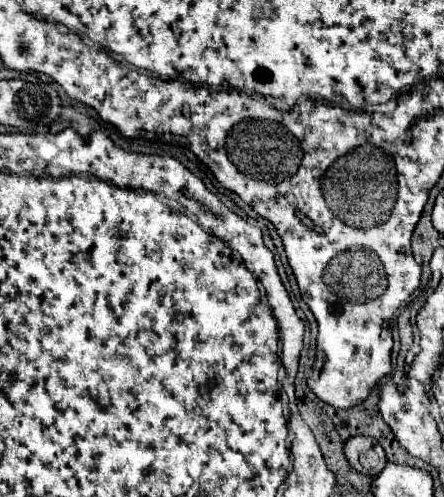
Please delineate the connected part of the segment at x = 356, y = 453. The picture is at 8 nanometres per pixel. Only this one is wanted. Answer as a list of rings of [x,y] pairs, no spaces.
[[[352,436],[344,444],[344,454],[350,466],[360,474],[376,476],[386,466],[386,456],[382,446],[370,436]]]

